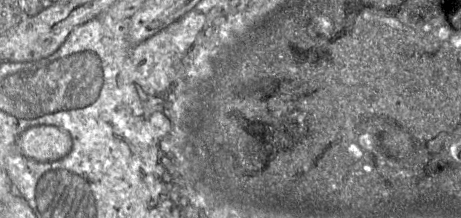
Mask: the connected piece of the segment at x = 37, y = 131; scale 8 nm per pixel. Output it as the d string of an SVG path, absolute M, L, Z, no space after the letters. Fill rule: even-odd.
M38 125L26 129L18 139L20 151L39 162L56 161L72 149L70 134L56 126Z

